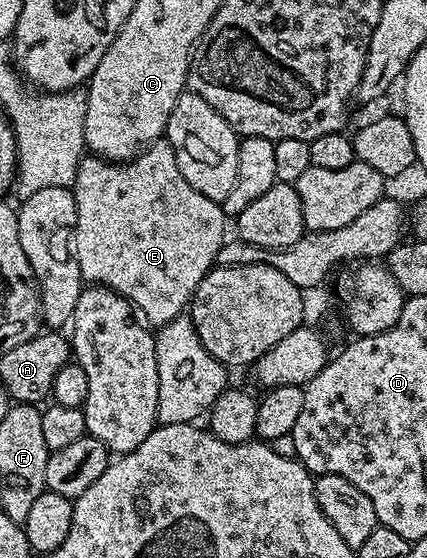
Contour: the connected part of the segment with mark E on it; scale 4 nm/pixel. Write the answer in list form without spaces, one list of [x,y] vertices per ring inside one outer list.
[[[159,139],[147,145],[145,150],[139,153],[134,160],[125,163],[115,163],[97,155],[84,156],[79,163],[78,174],[74,180],[72,192],[76,199],[74,254],[76,255],[76,263],[80,263],[83,282],[105,285],[107,289],[116,291],[120,296],[126,298],[141,316],[143,313],[147,317],[145,320],[151,326],[161,327],[168,324],[172,319],[183,316],[184,310],[189,306],[193,298],[196,287],[204,279],[204,275],[215,268],[218,252],[222,250],[223,245],[228,240],[228,234],[226,234],[228,218],[223,213],[219,202],[208,199],[208,195],[200,195],[200,191],[196,191],[196,187],[192,187],[192,183],[188,183],[188,179],[184,179],[184,175],[180,175],[180,167],[176,163],[176,151],[172,151],[169,141]]]

